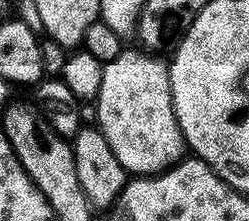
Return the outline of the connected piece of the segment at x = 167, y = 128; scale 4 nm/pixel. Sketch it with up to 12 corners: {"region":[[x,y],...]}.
{"region":[[169,63],[103,66],[95,126],[133,177],[187,155]]}

